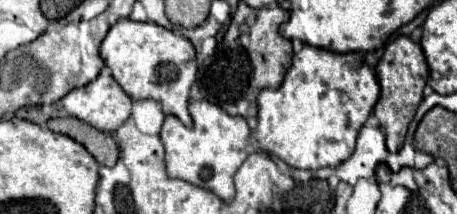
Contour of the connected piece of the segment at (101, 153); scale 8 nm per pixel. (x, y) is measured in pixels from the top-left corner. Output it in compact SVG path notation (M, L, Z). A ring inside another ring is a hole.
M64 115L64 117L56 117L56 119L48 119L48 129L56 131L56 133L64 133L64 135L72 137L74 141L82 143L100 165L112 167L118 161L120 149L118 149L116 141L108 133L94 129L92 125L88 125L76 117Z

